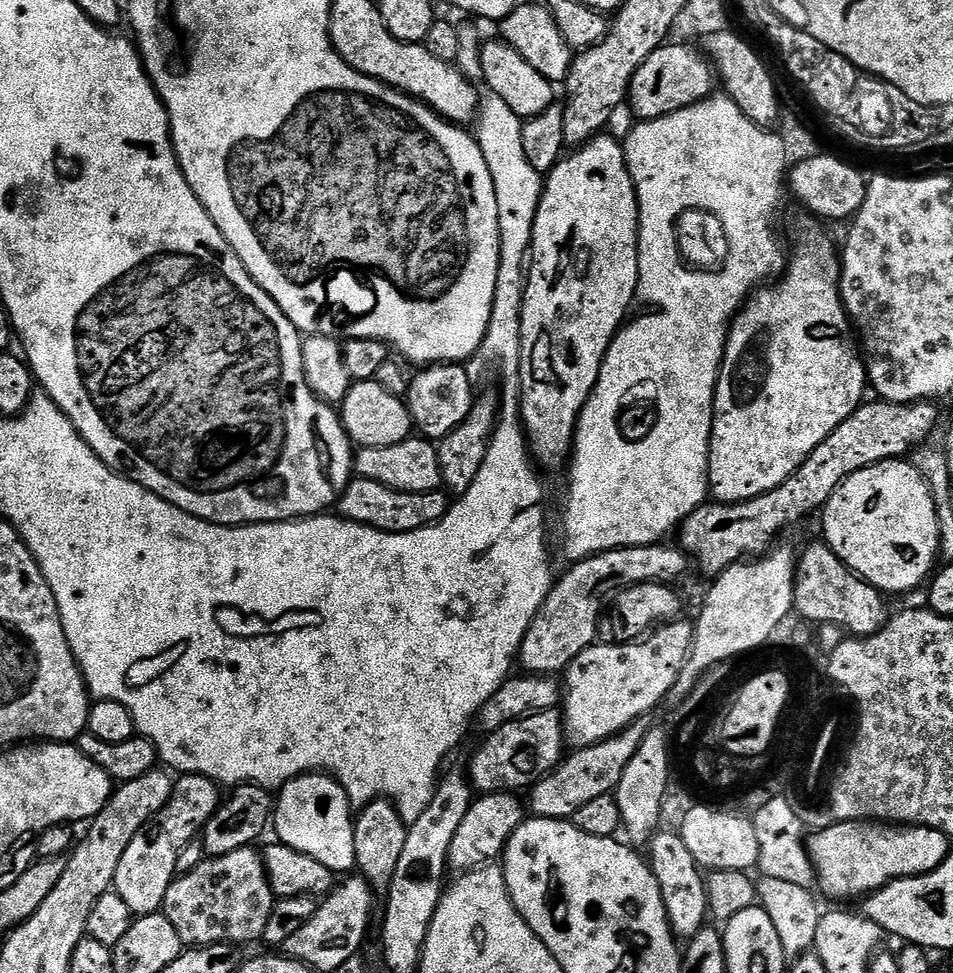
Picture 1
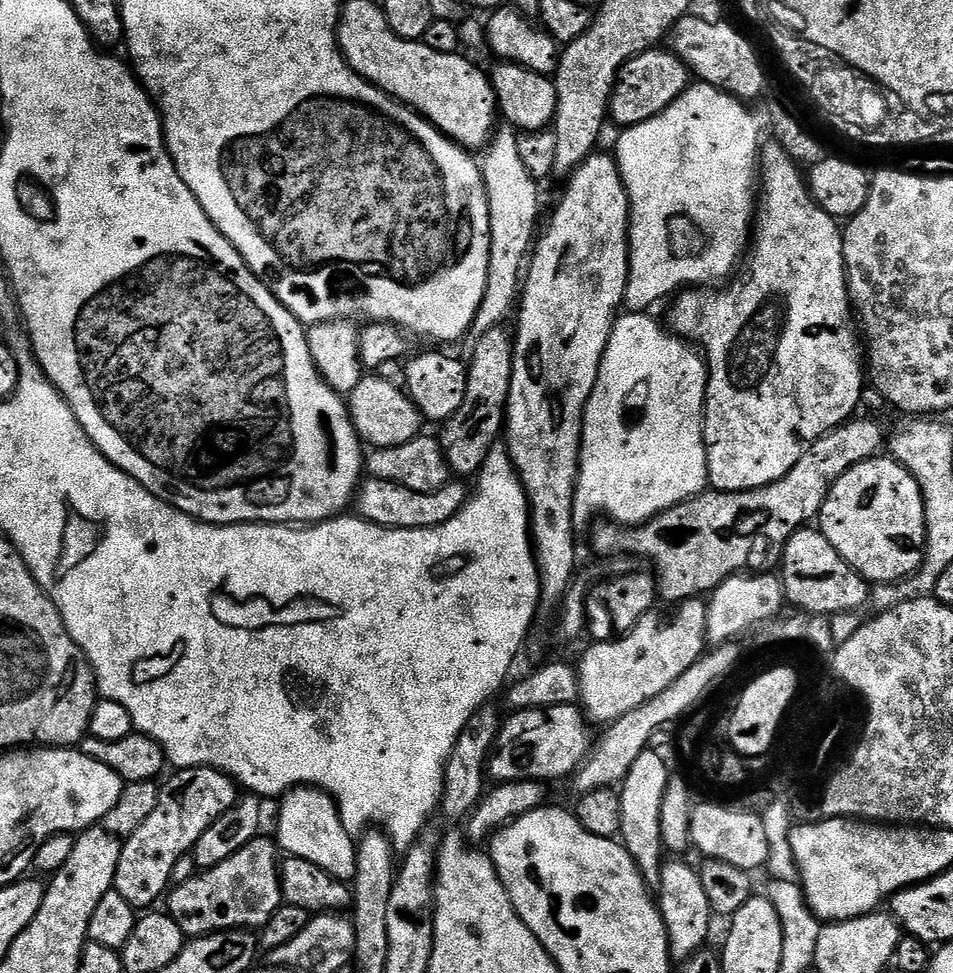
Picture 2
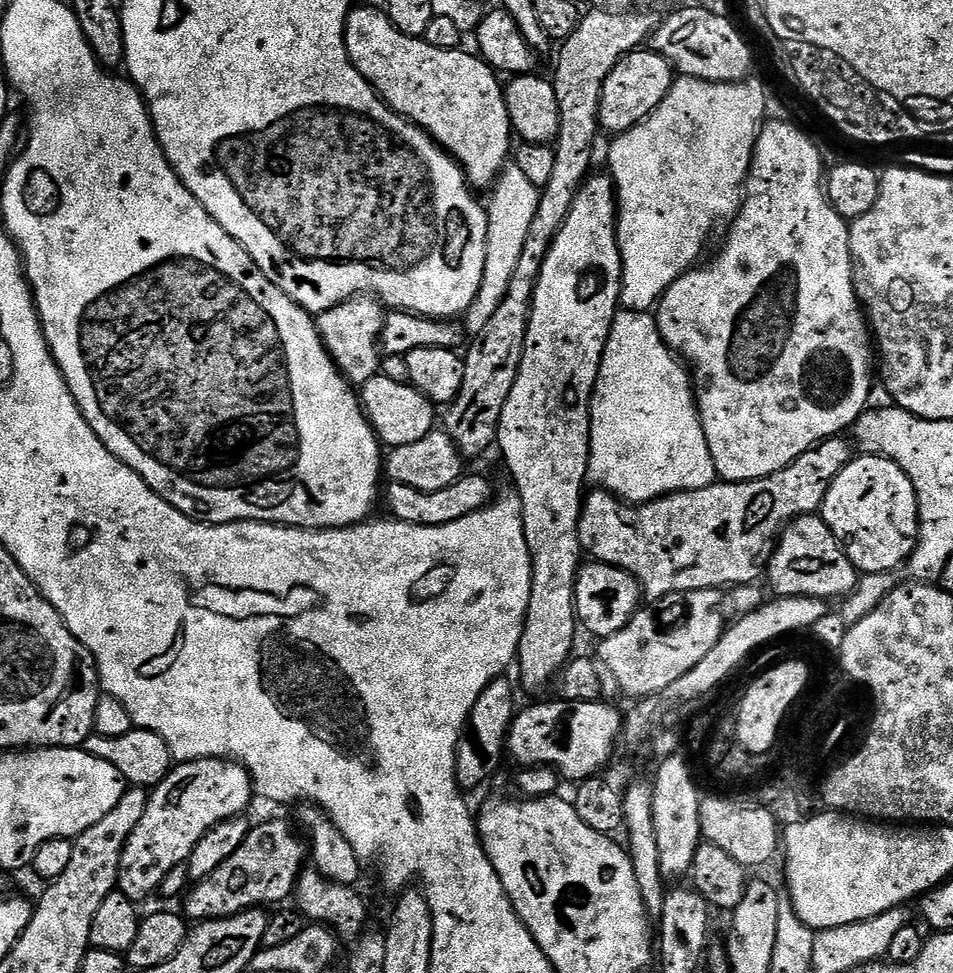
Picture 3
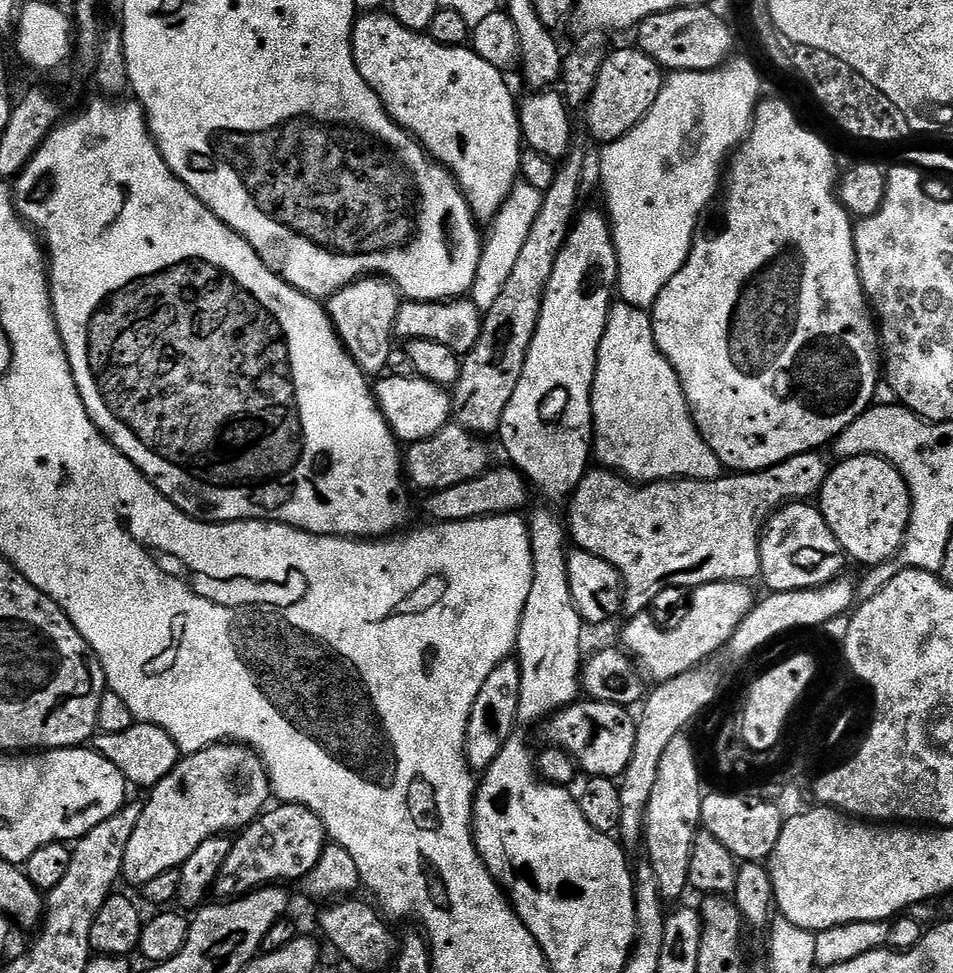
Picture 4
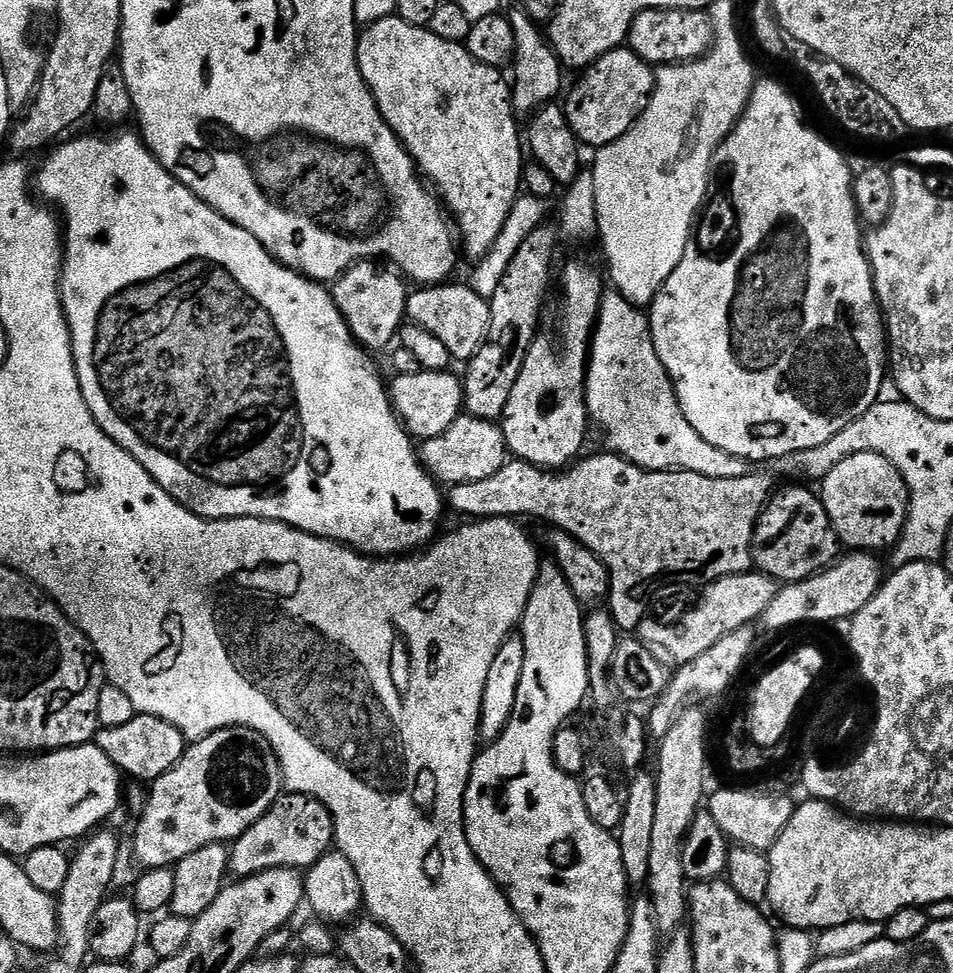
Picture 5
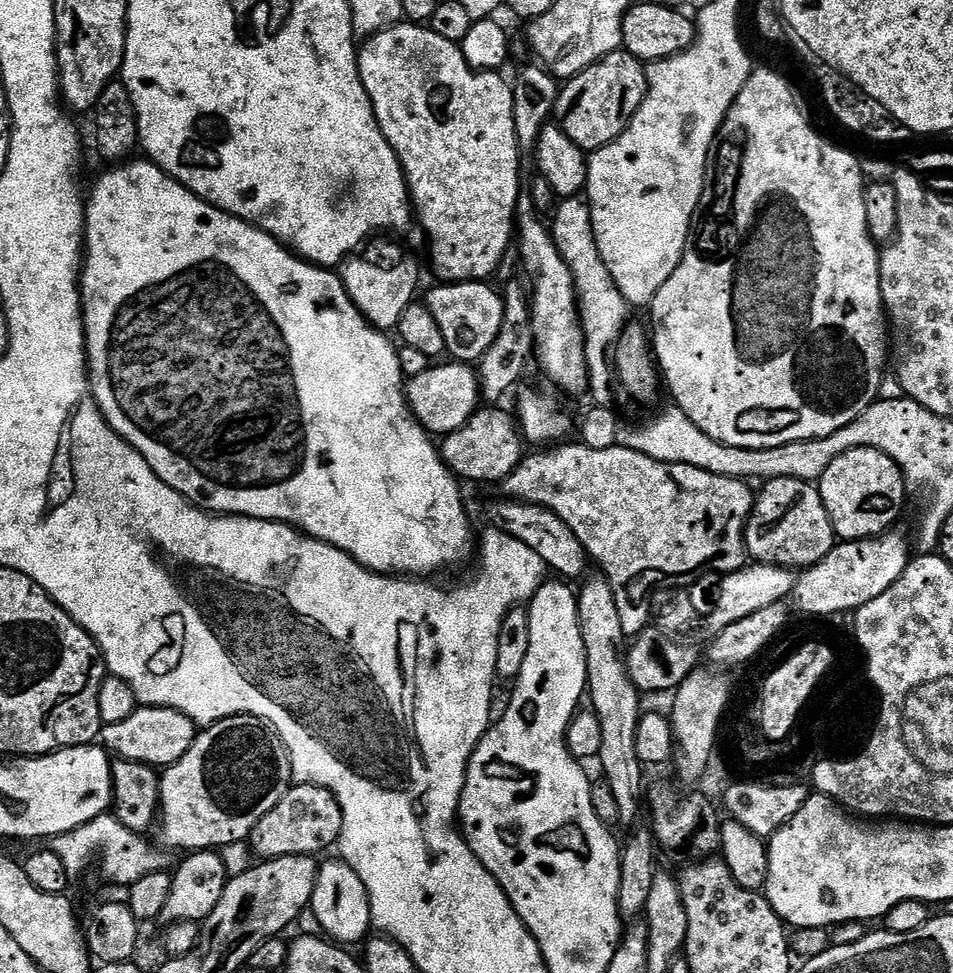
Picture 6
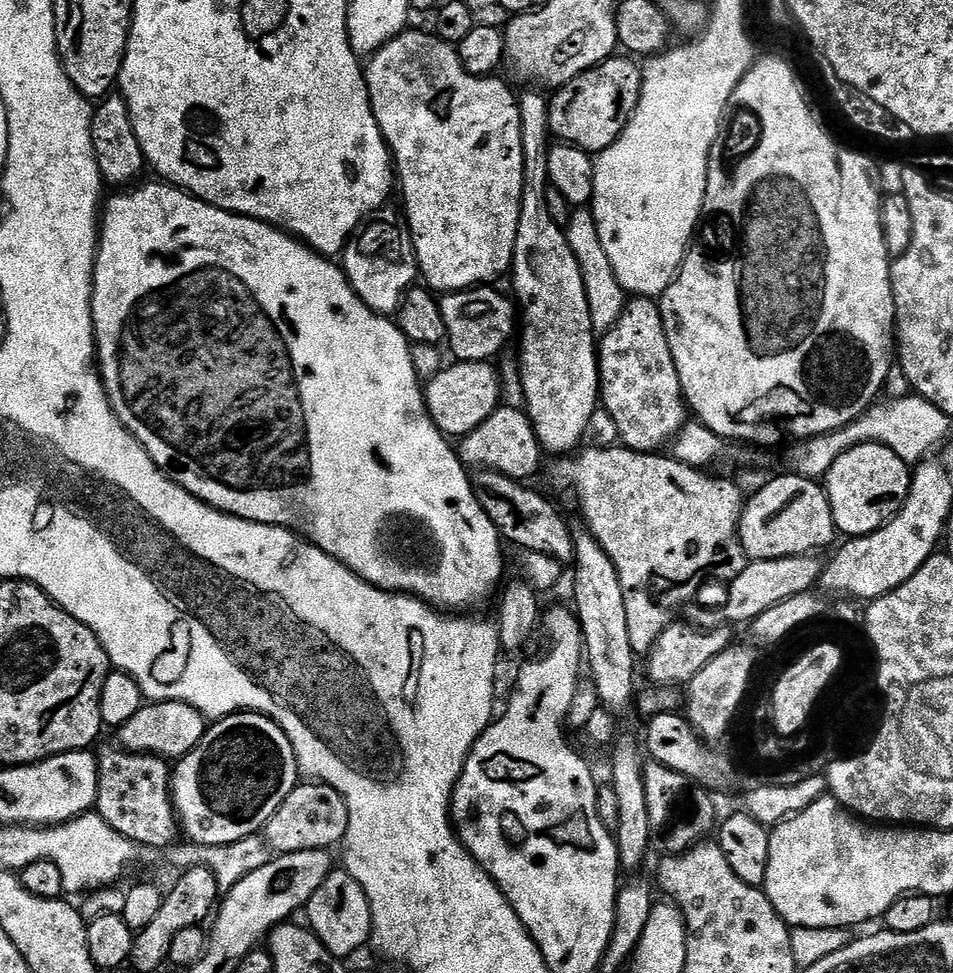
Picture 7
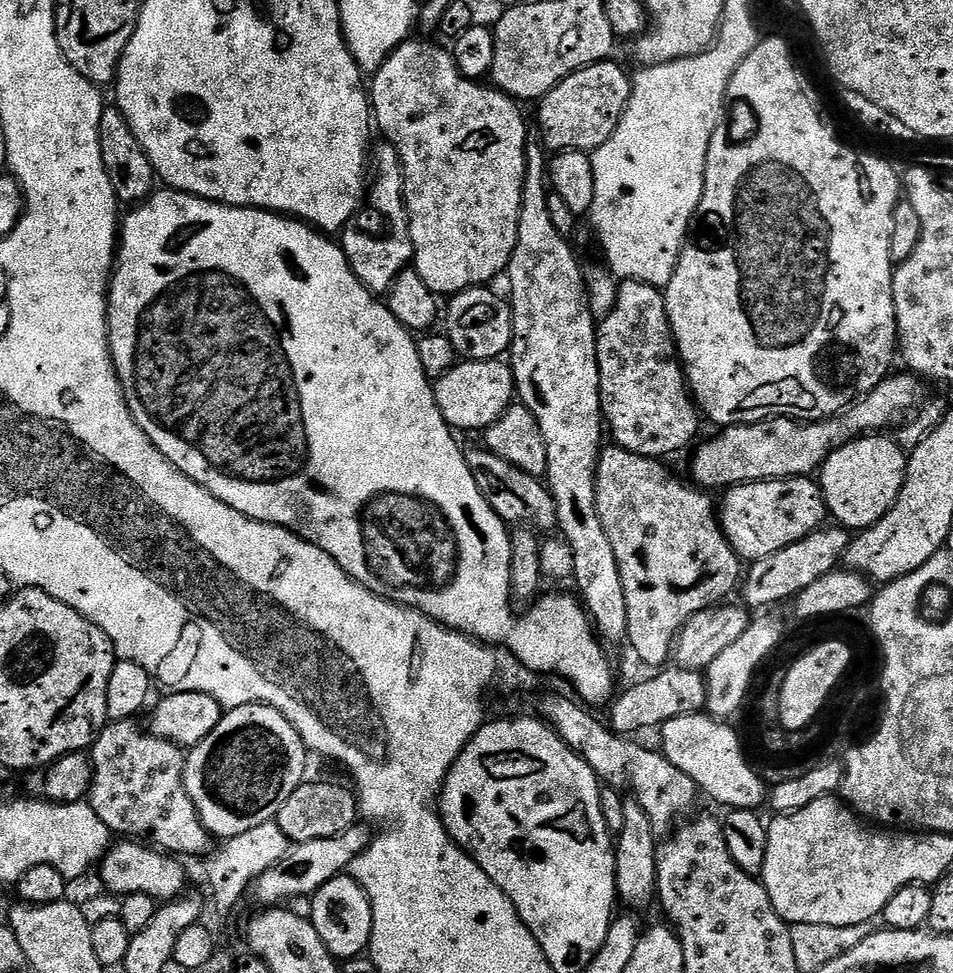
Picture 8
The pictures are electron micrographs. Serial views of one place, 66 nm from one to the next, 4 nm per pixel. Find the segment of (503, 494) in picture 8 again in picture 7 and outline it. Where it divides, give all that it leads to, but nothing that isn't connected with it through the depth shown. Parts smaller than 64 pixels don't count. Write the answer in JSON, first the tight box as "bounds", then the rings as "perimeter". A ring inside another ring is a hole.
{"bounds":[471,470,574,566],"perimeter":[[[476,470],[471,473],[472,489],[476,492],[482,510],[494,522],[500,531],[501,537],[518,547],[524,548],[525,553],[537,552],[543,556],[550,556],[557,560],[561,566],[568,566],[574,560],[573,529],[568,528],[564,516],[540,492],[528,488],[527,483],[511,480],[500,472]]]}

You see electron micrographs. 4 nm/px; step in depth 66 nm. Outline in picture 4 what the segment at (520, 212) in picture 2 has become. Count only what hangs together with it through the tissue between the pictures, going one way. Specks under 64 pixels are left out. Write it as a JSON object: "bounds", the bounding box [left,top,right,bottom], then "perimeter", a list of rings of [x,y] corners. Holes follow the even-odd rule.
{"bounds":[470,182,541,314],"perimeter":[[[517,182],[512,187],[512,192],[506,198],[506,202],[502,202],[502,210],[498,210],[498,214],[487,225],[488,232],[486,228],[478,258],[478,270],[474,274],[470,293],[474,306],[481,314],[488,312],[490,306],[494,306],[495,300],[502,295],[502,290],[514,271],[518,254],[522,251],[522,242],[526,242],[526,234],[530,234],[530,226],[534,218],[538,218],[541,195],[541,192],[534,190],[534,186]]]}

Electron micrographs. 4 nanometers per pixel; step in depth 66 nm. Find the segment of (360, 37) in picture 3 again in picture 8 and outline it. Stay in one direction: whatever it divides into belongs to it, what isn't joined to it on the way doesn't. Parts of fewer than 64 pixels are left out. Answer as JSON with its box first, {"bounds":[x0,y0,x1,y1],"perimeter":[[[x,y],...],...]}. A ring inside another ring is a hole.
{"bounds":[370,38,530,298],"perimeter":[[[409,38],[399,44],[394,51],[388,53],[386,62],[378,69],[370,80],[370,104],[374,109],[374,124],[380,127],[379,135],[396,147],[400,156],[400,165],[404,171],[404,205],[408,211],[408,225],[412,239],[412,258],[414,267],[422,282],[437,297],[448,298],[468,288],[479,288],[491,285],[496,275],[503,273],[514,254],[514,246],[518,242],[518,222],[522,210],[522,190],[524,175],[528,165],[528,142],[530,133],[524,125],[524,116],[520,113],[521,105],[511,96],[495,86],[484,82],[468,80],[458,70],[455,58],[447,47],[439,48],[436,44],[427,44],[424,40]]]}

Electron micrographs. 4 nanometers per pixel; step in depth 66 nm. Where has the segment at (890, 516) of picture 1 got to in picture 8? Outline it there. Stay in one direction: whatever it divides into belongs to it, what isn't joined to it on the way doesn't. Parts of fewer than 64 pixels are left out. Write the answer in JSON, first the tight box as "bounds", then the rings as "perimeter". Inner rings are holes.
{"bounds":[818,434,908,530],"perimeter":[[[869,434],[833,450],[818,472],[831,519],[848,530],[863,530],[876,524],[894,506],[906,478],[908,458],[895,439]]]}

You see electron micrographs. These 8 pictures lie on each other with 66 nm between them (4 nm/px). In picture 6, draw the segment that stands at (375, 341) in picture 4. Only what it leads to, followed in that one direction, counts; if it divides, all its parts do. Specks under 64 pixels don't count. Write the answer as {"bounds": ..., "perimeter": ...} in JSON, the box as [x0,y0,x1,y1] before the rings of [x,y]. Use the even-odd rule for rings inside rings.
{"bounds":[338,238,420,330],"perimeter":[[[372,238],[359,249],[358,254],[352,254],[339,265],[338,275],[344,283],[346,294],[354,302],[361,314],[368,319],[368,323],[381,330],[395,329],[402,314],[417,299],[416,287],[420,284],[420,268],[416,260],[400,244],[395,244],[392,238]]]}

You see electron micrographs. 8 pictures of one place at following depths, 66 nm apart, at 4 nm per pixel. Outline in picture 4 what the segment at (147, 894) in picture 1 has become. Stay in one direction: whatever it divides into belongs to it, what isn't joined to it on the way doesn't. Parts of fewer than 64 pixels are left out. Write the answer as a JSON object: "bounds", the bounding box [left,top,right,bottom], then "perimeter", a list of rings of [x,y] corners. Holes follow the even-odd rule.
{"bounds":[123,742,272,885],"perimeter":[[[221,742],[185,755],[149,796],[152,797],[143,801],[140,809],[138,826],[134,826],[130,842],[126,842],[123,883],[146,885],[158,874],[179,870],[204,840],[248,827],[265,811],[264,803],[272,796],[272,783],[253,748]]]}

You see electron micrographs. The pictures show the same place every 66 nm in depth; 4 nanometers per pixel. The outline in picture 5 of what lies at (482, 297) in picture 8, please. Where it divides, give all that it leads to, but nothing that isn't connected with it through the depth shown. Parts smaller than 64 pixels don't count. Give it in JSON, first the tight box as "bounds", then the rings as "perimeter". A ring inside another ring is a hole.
{"bounds":[406,283,490,362],"perimeter":[[[452,283],[420,286],[409,291],[406,316],[411,323],[421,324],[426,331],[434,334],[434,338],[442,341],[453,361],[467,362],[484,345],[490,330],[490,301],[482,298],[482,294],[475,292],[467,283]]]}

